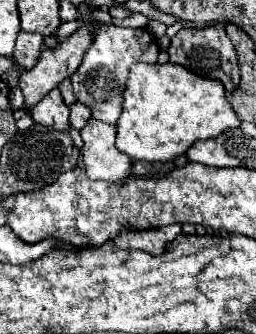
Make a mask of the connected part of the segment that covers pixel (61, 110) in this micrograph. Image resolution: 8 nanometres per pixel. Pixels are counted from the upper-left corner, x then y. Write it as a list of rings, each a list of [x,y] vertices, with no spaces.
[[[53,88],[47,96],[43,96],[35,108],[29,110],[31,118],[39,124],[45,124],[53,130],[67,130],[69,128],[69,108],[61,98],[61,92]]]

